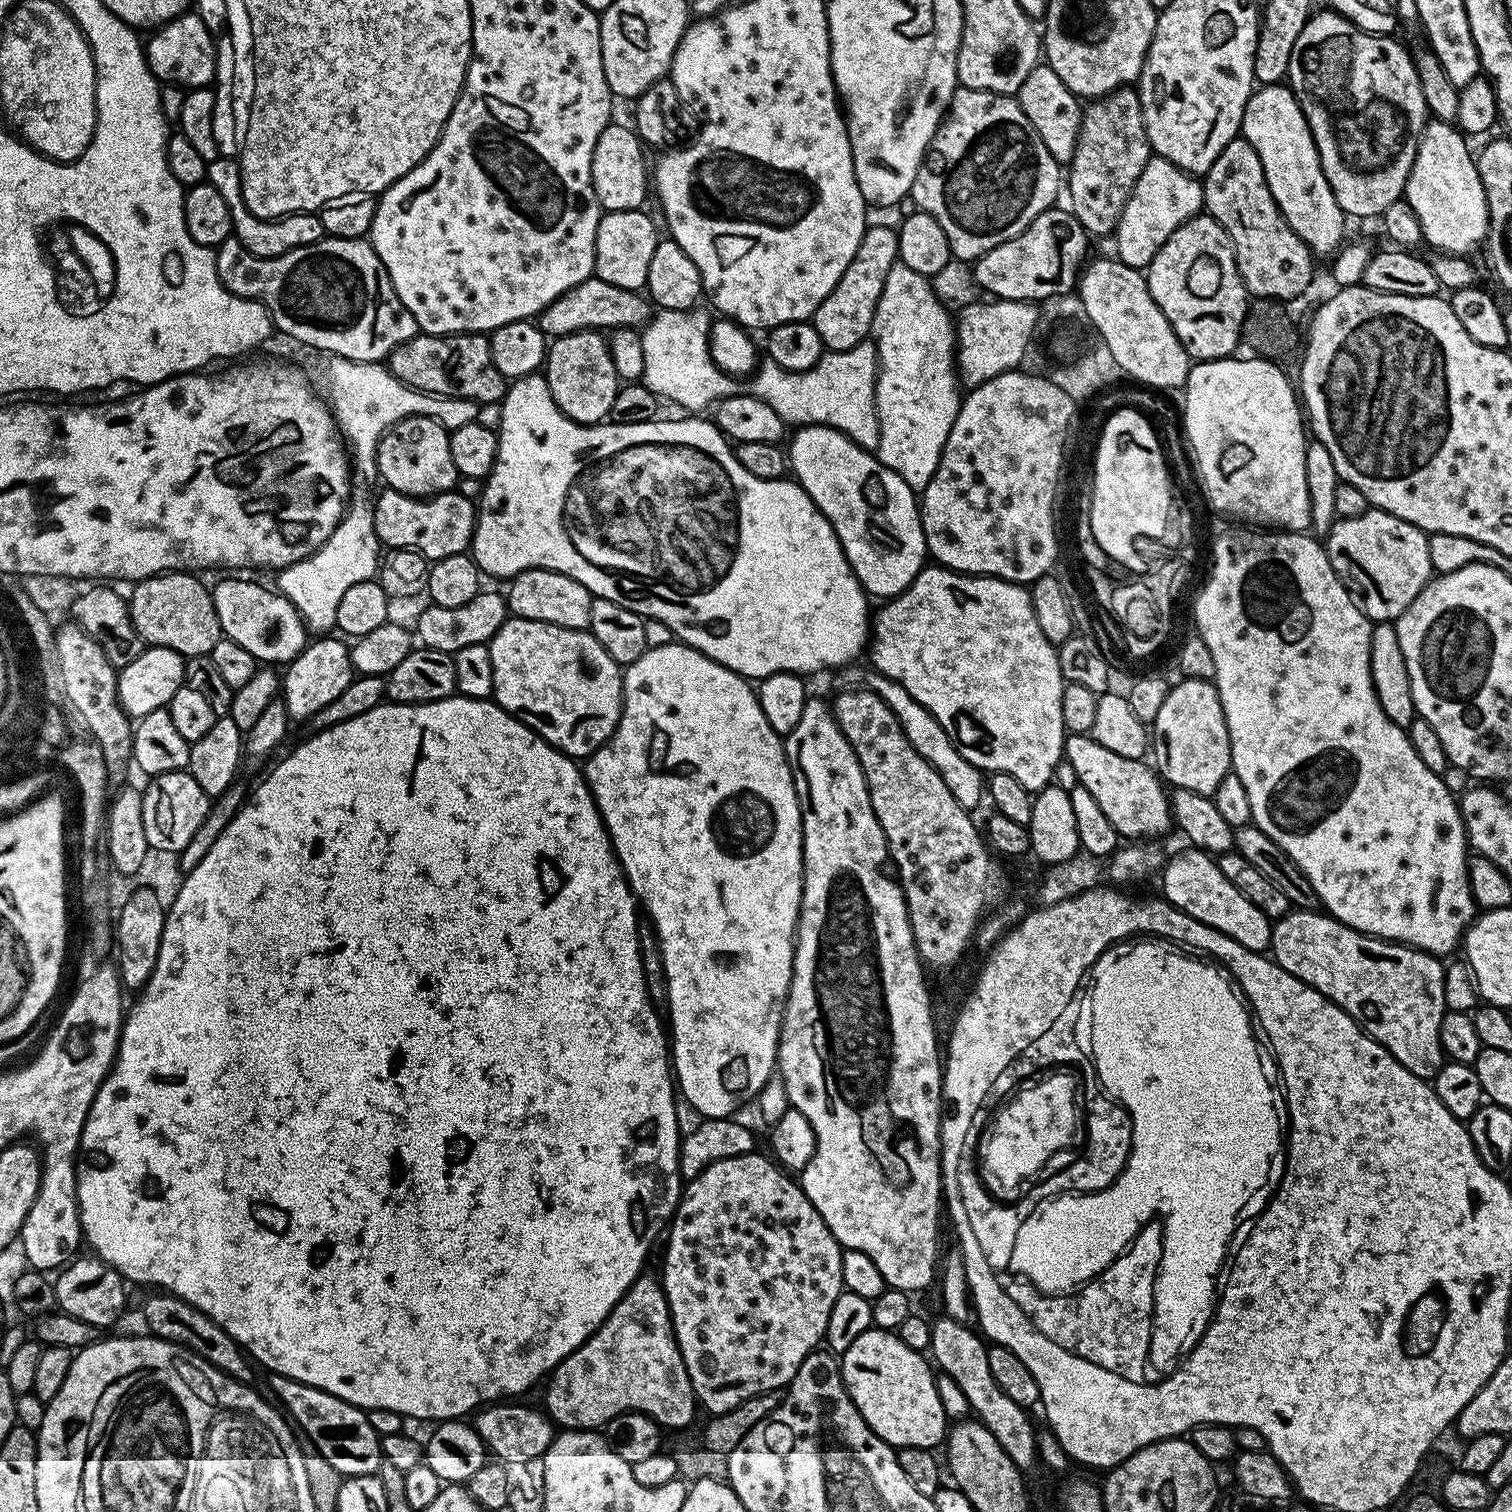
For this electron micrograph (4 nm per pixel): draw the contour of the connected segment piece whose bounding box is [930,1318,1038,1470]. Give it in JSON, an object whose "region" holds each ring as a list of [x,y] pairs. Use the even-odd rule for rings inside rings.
{"region":[[[949,1318],[941,1319],[931,1321],[930,1356],[935,1367],[943,1375],[954,1378],[954,1382],[958,1382],[962,1394],[966,1394],[966,1402],[974,1413],[975,1419],[984,1424],[986,1430],[990,1430],[990,1434],[994,1434],[994,1438],[998,1438],[998,1446],[1002,1446],[1002,1450],[1006,1450],[1006,1454],[1017,1468],[1027,1470],[1032,1463],[1036,1464],[1038,1460],[1036,1451],[1037,1426],[1032,1425],[1032,1420],[1024,1413],[1023,1406],[1014,1397],[1007,1396],[1000,1389],[1000,1384],[996,1381],[995,1374],[992,1373],[992,1364],[988,1361],[989,1345],[975,1331],[972,1333],[968,1329],[970,1327],[967,1323],[960,1323]]]}

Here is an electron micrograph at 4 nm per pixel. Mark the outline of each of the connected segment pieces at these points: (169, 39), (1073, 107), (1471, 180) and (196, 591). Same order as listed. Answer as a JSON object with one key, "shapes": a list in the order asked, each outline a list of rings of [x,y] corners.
{"shapes":[[[[195,11],[176,16],[161,24],[151,33],[144,44],[150,70],[164,84],[179,84],[185,90],[207,88],[216,79],[216,43],[206,22]]],[[[1041,62],[1034,70],[1030,70],[1030,74],[1026,74],[1026,82],[1022,82],[1014,98],[1022,106],[1022,114],[1030,118],[1030,126],[1038,130],[1038,138],[1042,138],[1042,143],[1045,144],[1046,150],[1050,150],[1056,163],[1061,166],[1071,165],[1080,133],[1082,104],[1068,89],[1066,82],[1062,82],[1062,78],[1054,74],[1048,63]]],[[[1435,118],[1429,119],[1428,123],[1424,126],[1424,133],[1420,136],[1420,145],[1416,151],[1414,166],[1410,170],[1410,178],[1404,187],[1403,199],[1408,201],[1408,205],[1410,205],[1414,210],[1414,214],[1418,214],[1418,222],[1420,223],[1422,234],[1424,235],[1423,243],[1425,245],[1429,244],[1429,249],[1439,250],[1441,252],[1450,252],[1453,254],[1472,254],[1472,251],[1474,251],[1479,244],[1481,247],[1481,245],[1485,243],[1488,235],[1488,199],[1486,198],[1486,190],[1482,186],[1482,178],[1476,169],[1474,152],[1471,152],[1471,150],[1468,149],[1467,142],[1469,143],[1466,139],[1465,133],[1461,131],[1455,123],[1447,120],[1437,120]]],[[[163,572],[160,576],[151,576],[139,581],[128,600],[128,612],[132,616],[132,624],[138,630],[145,645],[157,648],[169,648],[182,657],[202,656],[207,657],[218,646],[222,639],[218,614],[214,610],[212,593],[209,585],[204,585],[199,580],[199,575],[191,572]]]]}

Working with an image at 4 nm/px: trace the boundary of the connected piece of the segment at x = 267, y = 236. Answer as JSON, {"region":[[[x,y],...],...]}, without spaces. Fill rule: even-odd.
{"region":[[[217,158],[208,161],[206,180],[216,187],[218,194],[222,194],[226,206],[230,206],[235,239],[240,240],[244,249],[253,252],[255,256],[281,256],[295,248],[318,242],[325,235],[324,227],[316,212],[293,212],[291,216],[278,220],[260,220],[254,214],[250,214],[240,193],[240,165],[235,159]]]}

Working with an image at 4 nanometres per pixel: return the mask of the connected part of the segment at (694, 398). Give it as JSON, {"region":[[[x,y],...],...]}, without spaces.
{"region":[[[660,310],[643,325],[640,332],[642,340],[643,357],[645,362],[642,383],[649,388],[661,401],[673,400],[676,404],[681,404],[684,408],[689,408],[689,413],[700,414],[703,408],[711,409],[730,396],[737,395],[737,381],[728,373],[724,372],[712,360],[712,355],[708,349],[708,333],[710,331],[710,316],[701,310],[679,312],[670,310],[669,312]]]}

